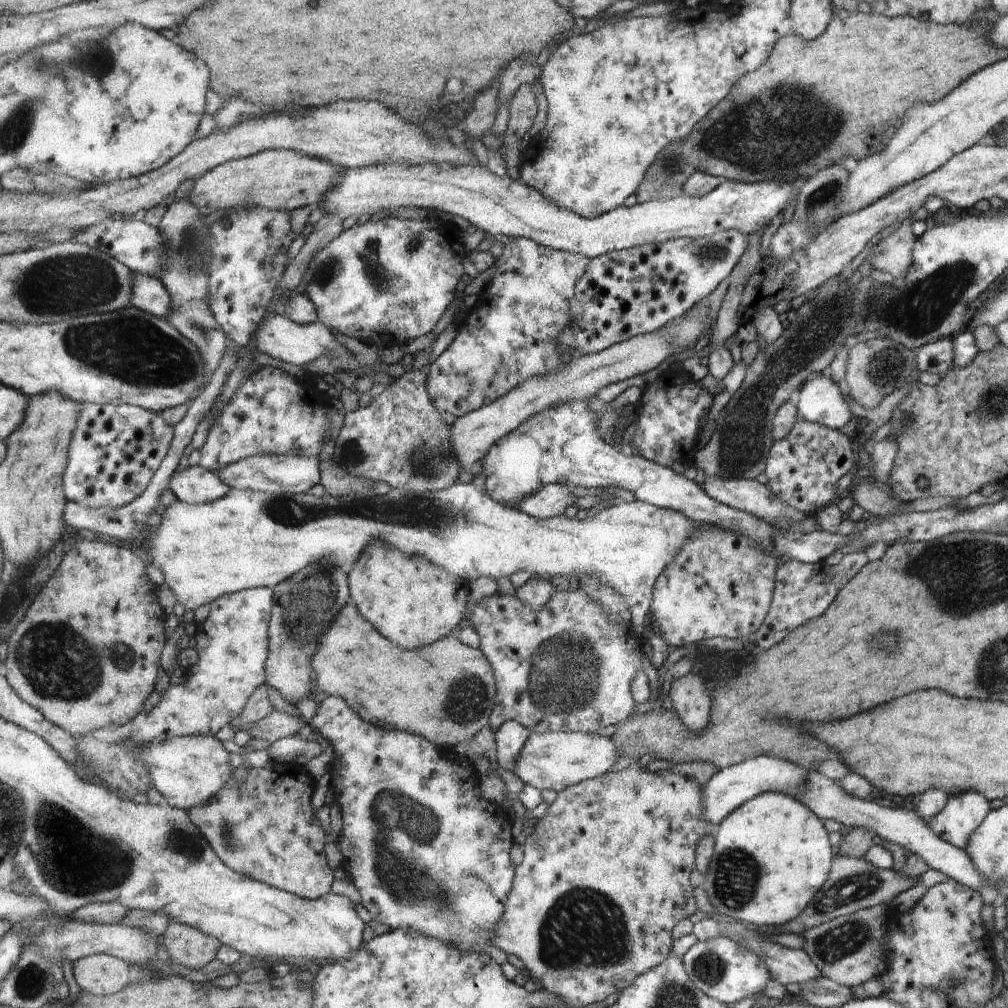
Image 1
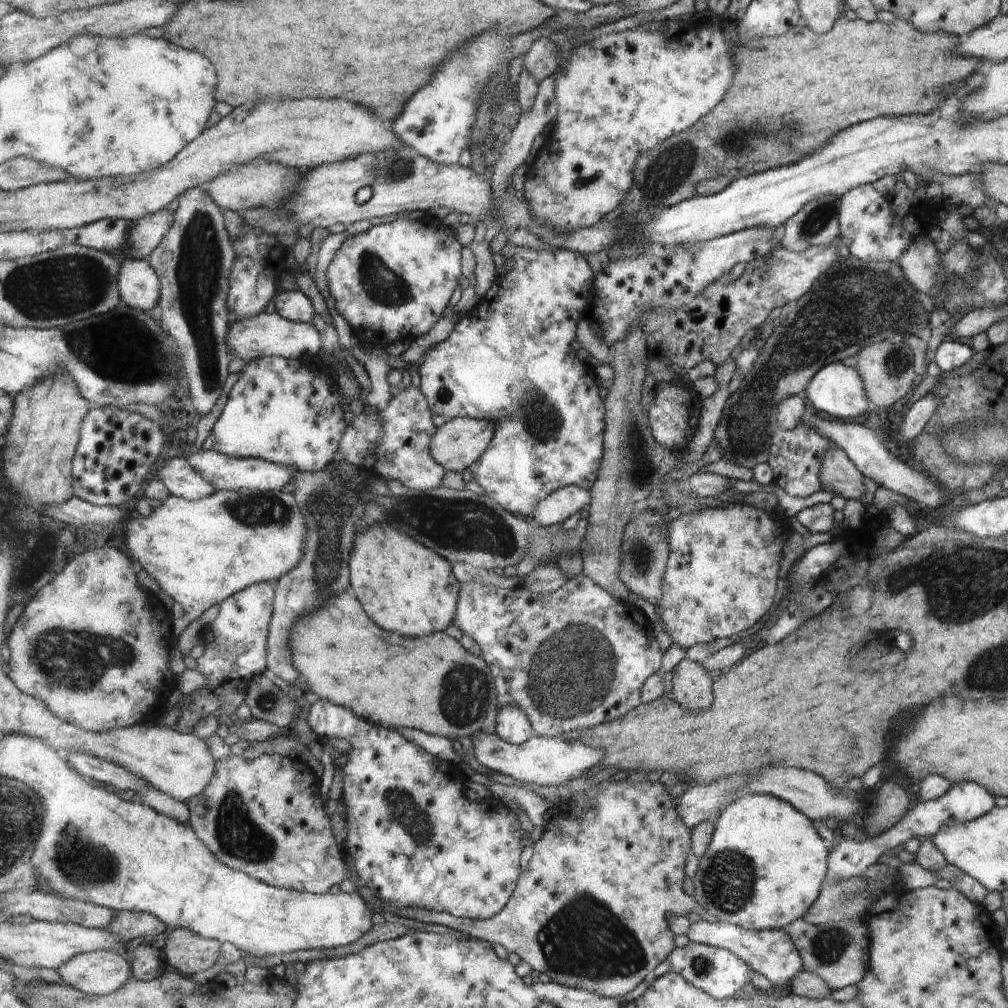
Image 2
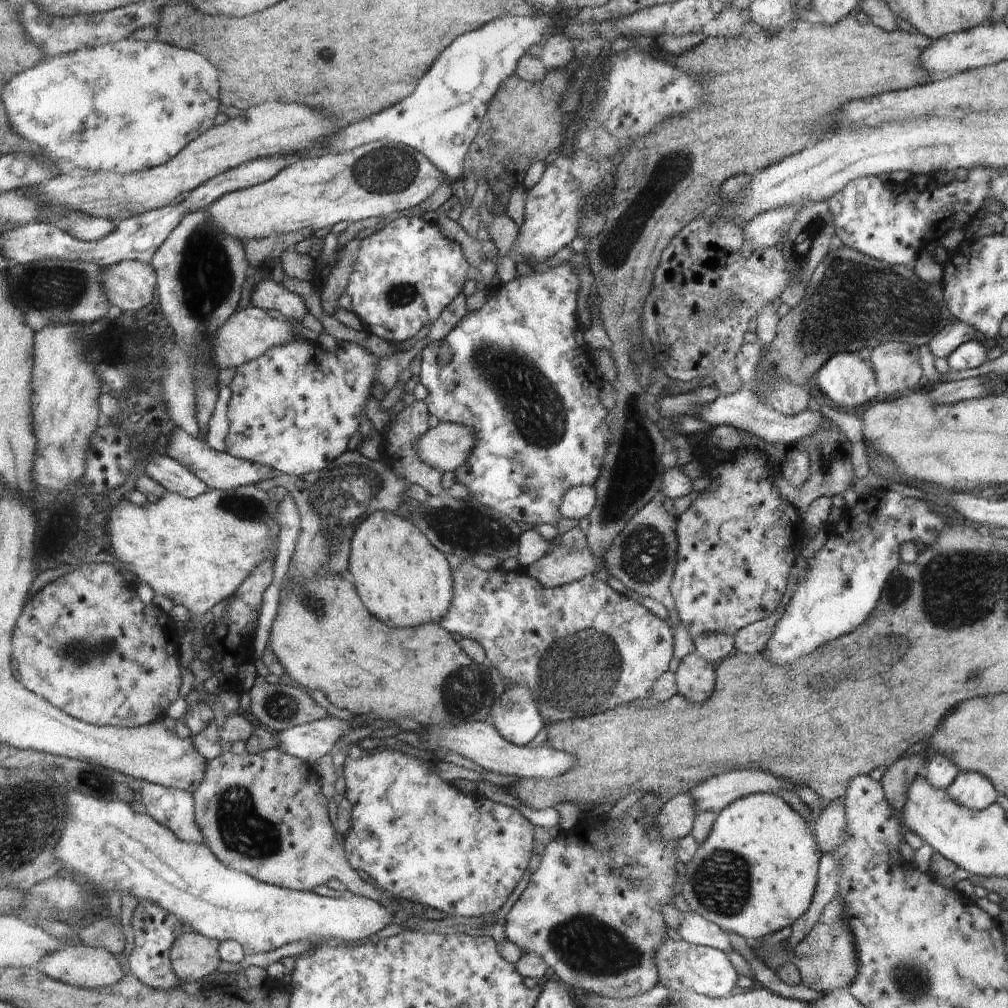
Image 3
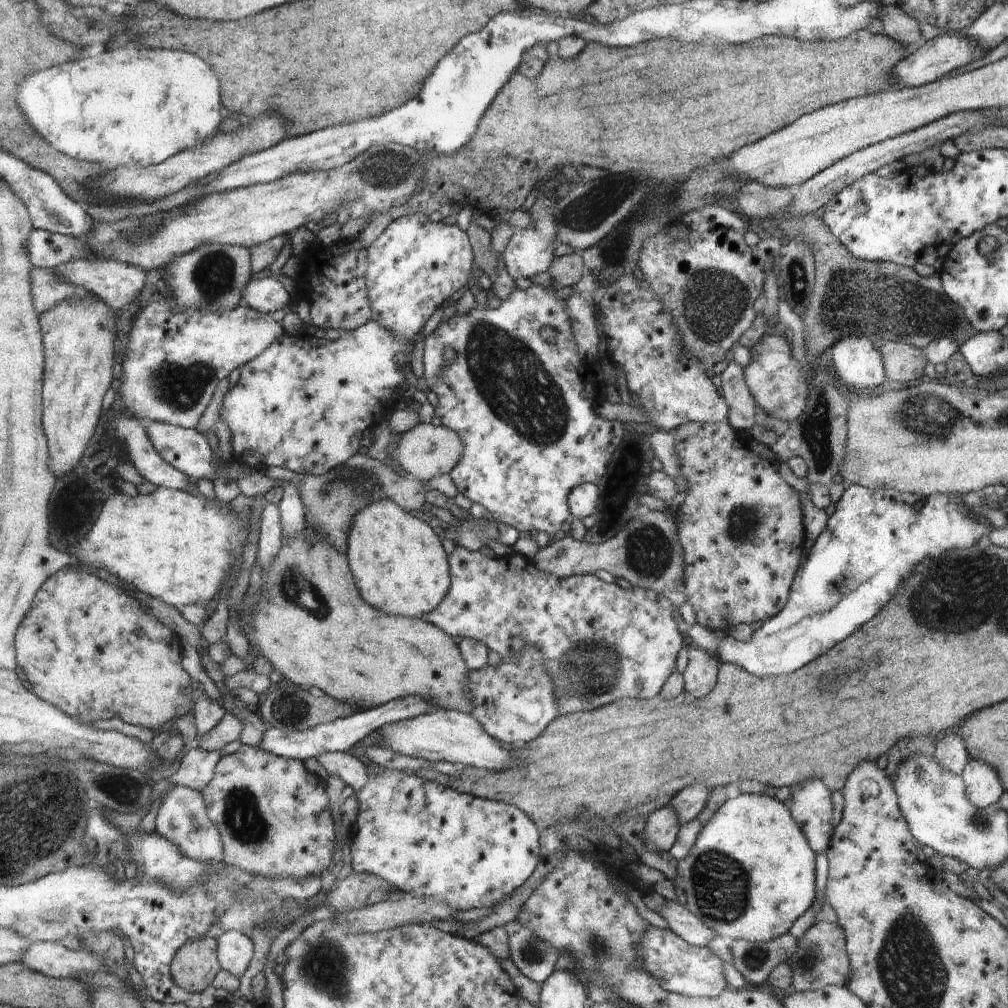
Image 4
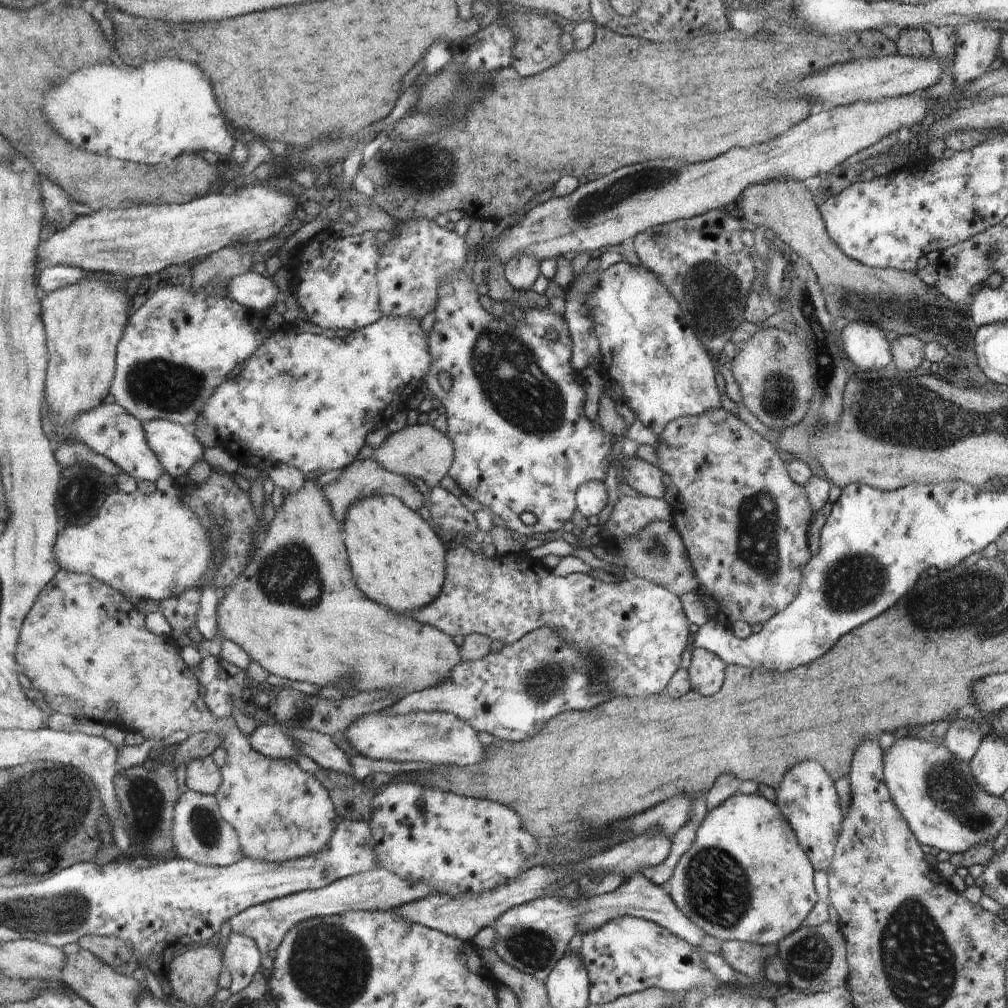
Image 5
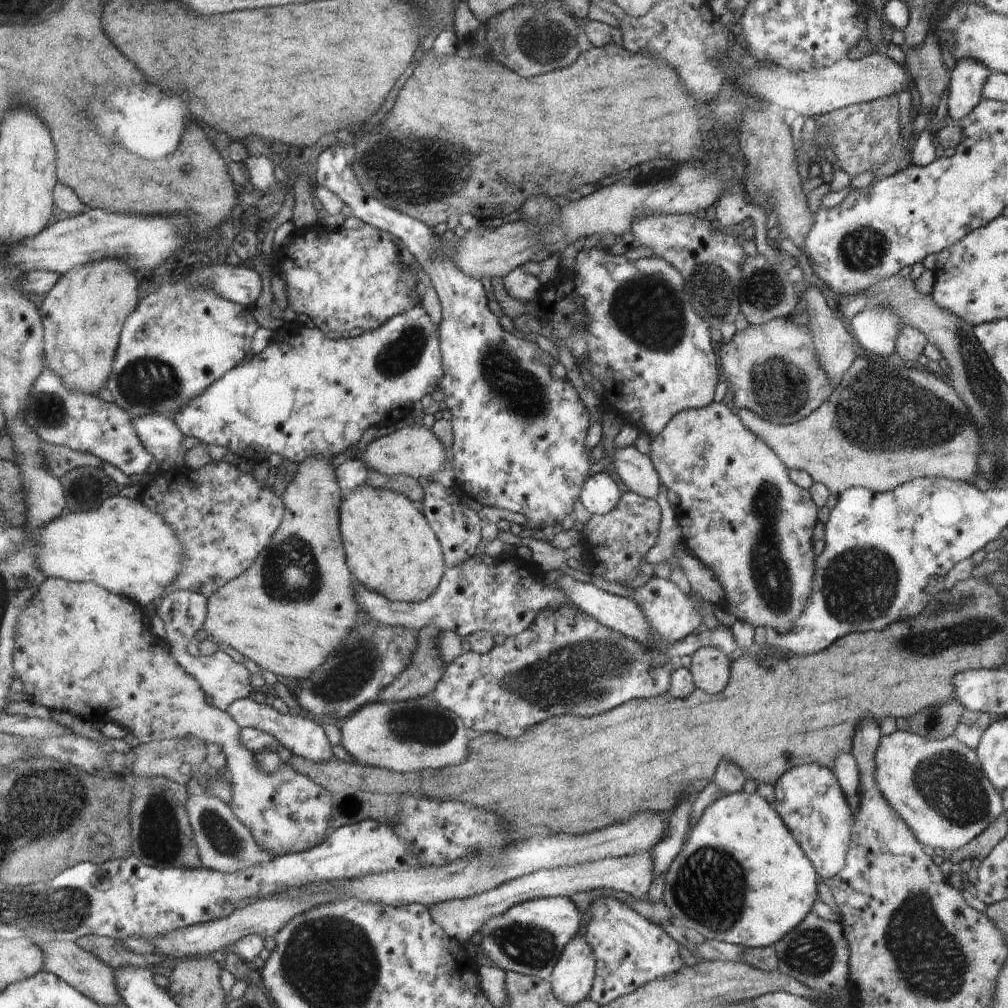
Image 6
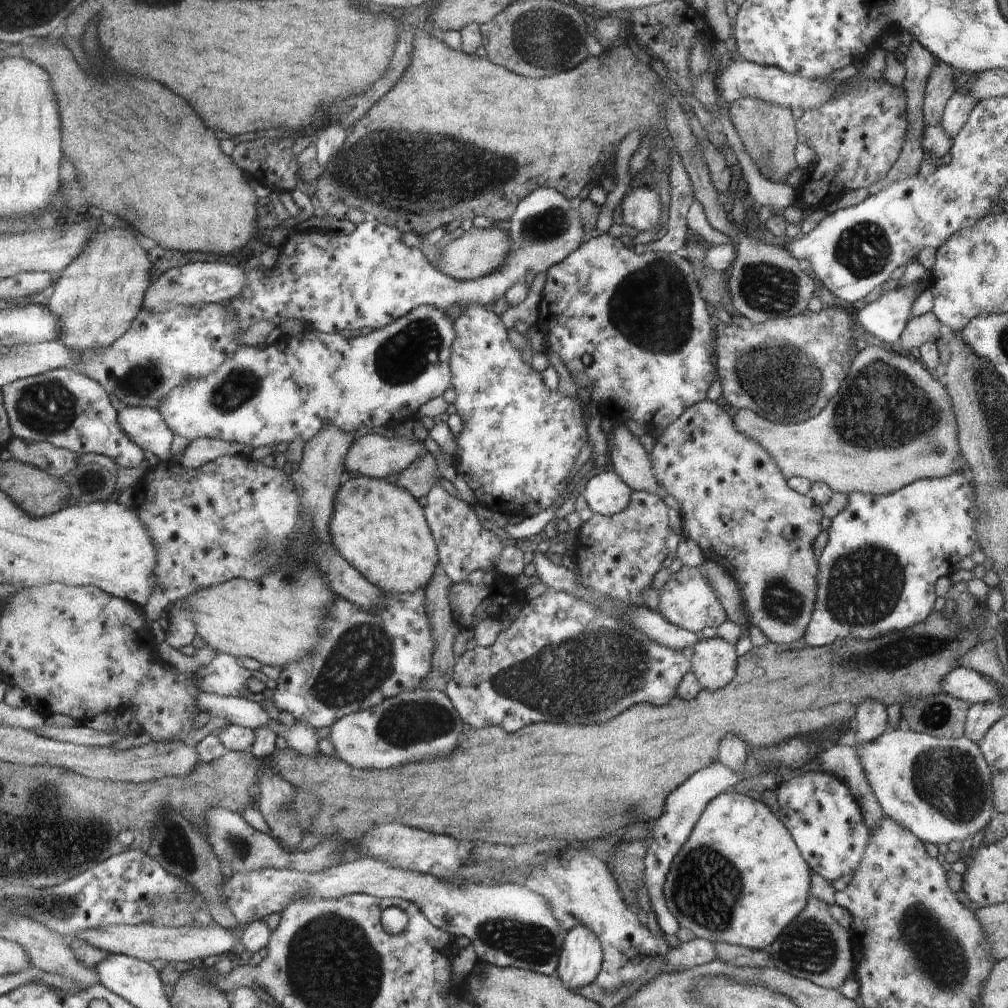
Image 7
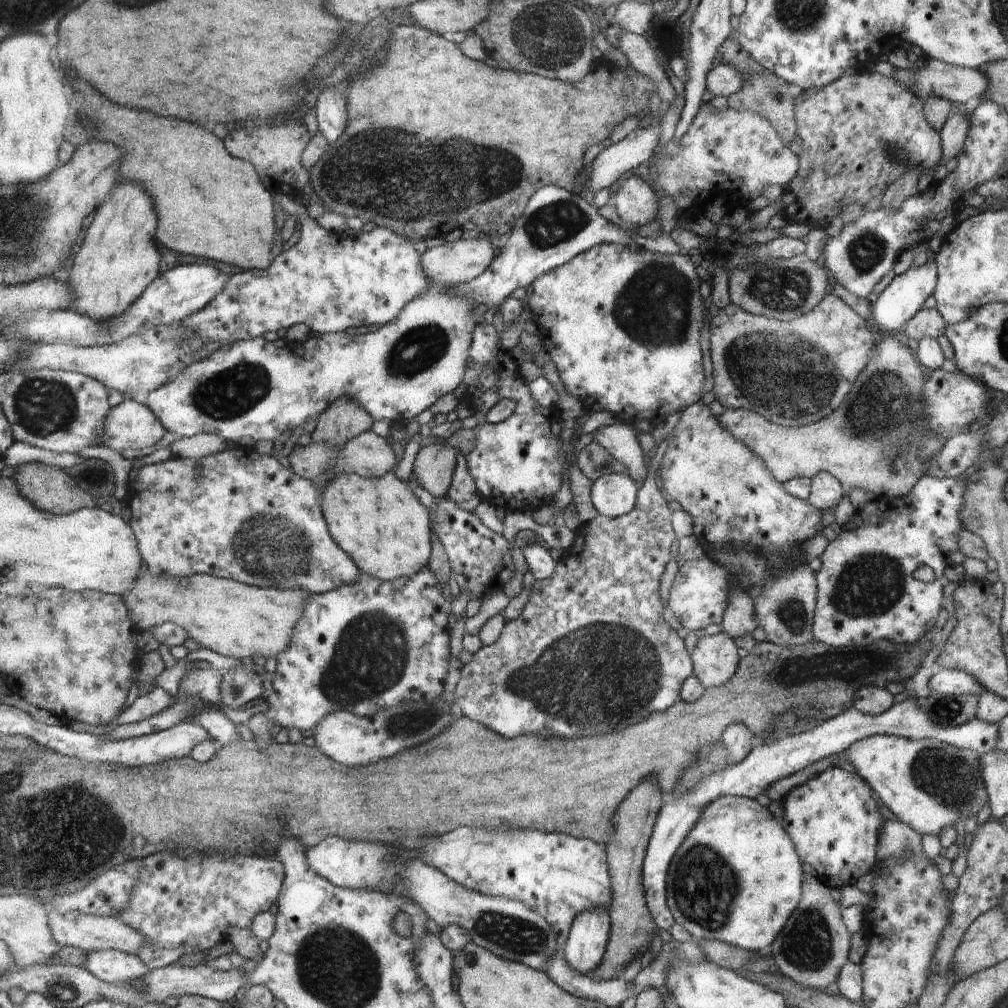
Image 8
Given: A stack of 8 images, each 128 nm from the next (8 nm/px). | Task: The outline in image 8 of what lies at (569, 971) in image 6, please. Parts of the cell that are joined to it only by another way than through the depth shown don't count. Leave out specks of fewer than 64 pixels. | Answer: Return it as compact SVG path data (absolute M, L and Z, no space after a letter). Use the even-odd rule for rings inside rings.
M606 909L580 913L562 946L569 965L586 974L603 962L611 936L611 918Z

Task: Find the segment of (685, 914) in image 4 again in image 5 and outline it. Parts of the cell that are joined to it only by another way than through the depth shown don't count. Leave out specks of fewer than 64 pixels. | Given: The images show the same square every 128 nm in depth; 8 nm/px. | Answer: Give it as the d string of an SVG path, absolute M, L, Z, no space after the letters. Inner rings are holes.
M634 873L625 878L617 890L603 895L581 895L577 899L568 899L561 894L554 894L507 910L492 925L497 938L493 949L516 970L524 971L543 982L557 965L558 958L564 956L568 942L572 936L576 936L576 932L596 930L602 924L623 916L658 923L693 947L700 947L702 937L706 935L674 904L671 896L661 886L655 885L642 873ZM552 940L556 960L552 960Z

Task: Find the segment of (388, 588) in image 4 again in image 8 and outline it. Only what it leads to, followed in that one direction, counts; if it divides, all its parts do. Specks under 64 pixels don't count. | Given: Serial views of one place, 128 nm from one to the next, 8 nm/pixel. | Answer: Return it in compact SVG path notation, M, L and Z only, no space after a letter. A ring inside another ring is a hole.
M394 470L381 477L361 477L350 473L335 475L321 492L321 505L331 537L356 558L364 573L383 581L412 577L430 563L432 516L418 502L409 484L396 477Z

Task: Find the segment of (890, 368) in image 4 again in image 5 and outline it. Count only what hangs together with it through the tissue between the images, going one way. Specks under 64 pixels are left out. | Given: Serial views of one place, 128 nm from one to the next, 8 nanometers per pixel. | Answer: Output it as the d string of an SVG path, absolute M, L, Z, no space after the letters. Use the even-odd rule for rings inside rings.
M900 335L891 342L891 354L898 369L906 374L916 373L916 368L920 366L926 347L922 344L923 339L912 335Z

